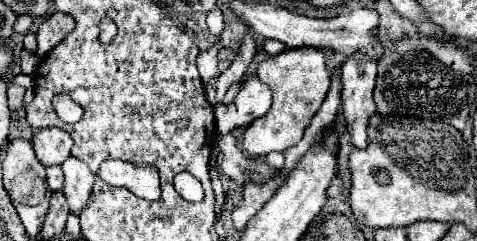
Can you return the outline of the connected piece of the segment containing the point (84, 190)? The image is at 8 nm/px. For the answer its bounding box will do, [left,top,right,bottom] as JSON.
[61,156,95,216]

